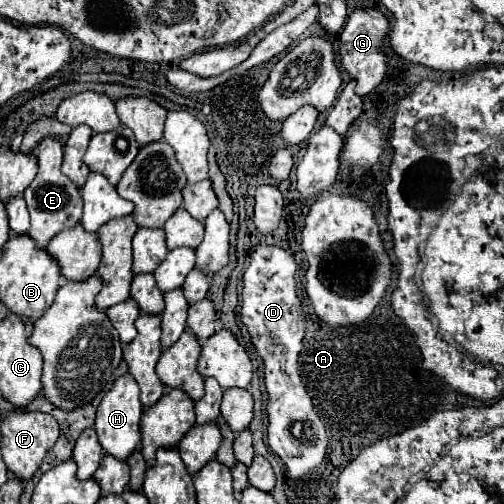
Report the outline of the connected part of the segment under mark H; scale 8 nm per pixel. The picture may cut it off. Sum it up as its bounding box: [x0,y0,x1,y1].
[95,373,143,459]

